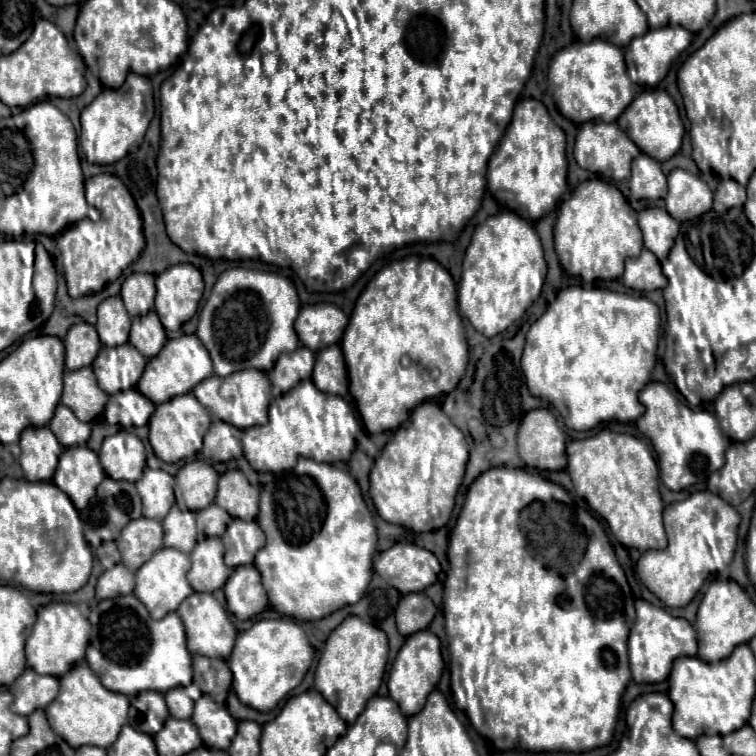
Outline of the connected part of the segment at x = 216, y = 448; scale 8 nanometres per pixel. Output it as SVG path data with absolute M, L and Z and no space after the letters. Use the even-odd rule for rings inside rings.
M214 419L210 425L210 431L206 433L206 443L202 449L202 455L210 461L230 461L242 455L242 443L240 443L242 431L236 429L230 423L224 423L220 419Z

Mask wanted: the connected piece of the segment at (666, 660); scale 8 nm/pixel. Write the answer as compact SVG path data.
M644 599L636 601L636 621L628 637L630 669L636 683L660 683L666 681L672 669L672 661L682 655L696 655L696 631L680 617L666 613L662 607L654 607Z

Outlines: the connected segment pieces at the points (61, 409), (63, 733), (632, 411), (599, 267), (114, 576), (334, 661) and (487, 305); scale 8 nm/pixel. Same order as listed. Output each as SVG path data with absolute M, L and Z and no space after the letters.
M58 405L56 413L48 425L56 439L64 445L64 447L76 447L76 445L86 445L88 437L90 437L90 425L82 423L66 405Z
M86 663L76 665L66 675L60 677L60 695L50 703L46 709L48 723L56 735L66 739L70 747L78 749L82 745L96 745L96 747L110 747L118 737L118 731L128 721L128 697L120 693L112 693L102 687L100 679L90 671Z
M578 285L562 289L526 335L522 355L522 373L526 377L526 385L534 397L552 403L562 413L564 423L570 429L588 431L602 421L632 423L644 411L642 403L638 401L638 393L650 381L657 360L658 331L658 307L646 297L634 297L634 294L616 293L605 288L588 291Z
M588 179L560 205L554 225L554 247L560 265L568 275L592 283L596 279L608 281L620 277L626 257L640 255L644 245L642 231L636 223L636 211L628 205L624 195L602 179Z
M122 563L106 569L96 581L96 601L114 599L118 595L128 595L134 589L134 573Z
M348 617L326 639L324 653L316 667L314 689L338 711L338 715L352 725L364 711L366 701L380 689L388 663L388 637L382 629L362 621L360 617Z
M500 211L476 227L462 263L458 309L474 329L494 337L518 321L538 299L546 277L546 261L540 239L530 223L512 211Z

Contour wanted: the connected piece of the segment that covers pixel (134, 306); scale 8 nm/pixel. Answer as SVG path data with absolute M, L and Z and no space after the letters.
M132 273L122 283L122 293L126 311L130 317L146 315L154 307L154 275Z

